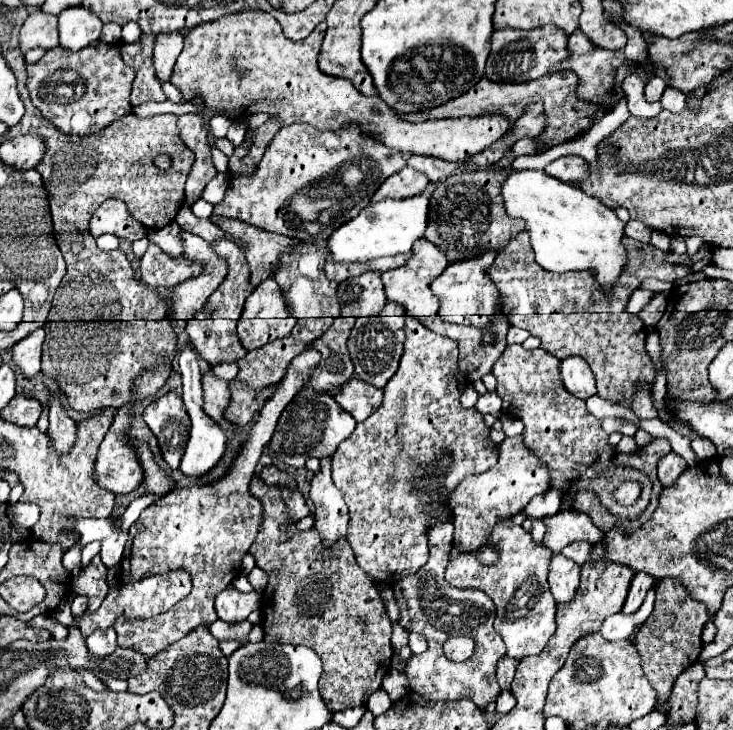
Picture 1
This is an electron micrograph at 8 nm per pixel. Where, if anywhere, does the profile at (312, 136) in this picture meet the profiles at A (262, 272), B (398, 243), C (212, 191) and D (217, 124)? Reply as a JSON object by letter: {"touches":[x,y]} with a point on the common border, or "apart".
{"A":{"touches":[258,227]},"B":{"touches":[346,221]},"C":{"touches":[225,192]},"D":"apart"}

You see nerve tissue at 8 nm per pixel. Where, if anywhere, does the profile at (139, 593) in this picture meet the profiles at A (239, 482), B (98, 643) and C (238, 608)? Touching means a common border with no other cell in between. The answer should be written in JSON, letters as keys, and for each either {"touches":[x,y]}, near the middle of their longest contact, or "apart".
{"A":{"touches":[154,575]},"B":{"touches":[99,628]},"C":"apart"}

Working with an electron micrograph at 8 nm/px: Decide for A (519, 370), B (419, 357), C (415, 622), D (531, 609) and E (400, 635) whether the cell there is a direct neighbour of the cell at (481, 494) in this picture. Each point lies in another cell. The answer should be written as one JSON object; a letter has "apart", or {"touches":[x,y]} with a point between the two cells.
{"A":{"touches":[538,458]},"B":{"touches":[470,475]},"C":{"touches":[453,533]},"D":{"touches":[494,527]},"E":"apart"}

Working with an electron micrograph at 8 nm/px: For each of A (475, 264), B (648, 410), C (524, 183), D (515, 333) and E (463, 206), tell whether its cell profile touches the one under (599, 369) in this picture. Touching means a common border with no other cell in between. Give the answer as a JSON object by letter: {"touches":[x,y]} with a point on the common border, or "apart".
{"A":{"touches":[495,284]},"B":{"touches":[636,389]},"C":{"touches":[562,272]},"D":{"touches":[522,328]},"E":{"touches":[510,240]}}

